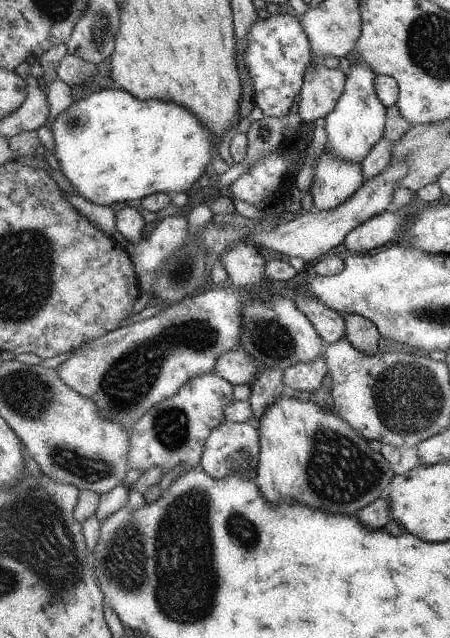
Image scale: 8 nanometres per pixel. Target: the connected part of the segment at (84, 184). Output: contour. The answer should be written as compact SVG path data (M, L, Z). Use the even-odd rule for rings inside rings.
M123 88L88 91L53 122L53 133L56 159L75 190L95 204L116 206L117 210L125 202L143 201L154 194L185 193L198 182L204 183L209 164L221 167L219 149L223 136L217 136L209 124L201 124L195 112L189 112L185 104L175 104L173 100L141 100Z

